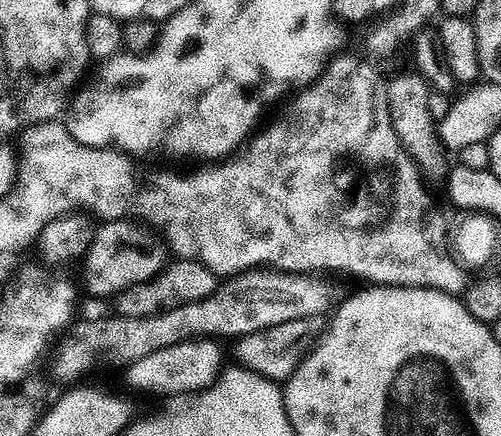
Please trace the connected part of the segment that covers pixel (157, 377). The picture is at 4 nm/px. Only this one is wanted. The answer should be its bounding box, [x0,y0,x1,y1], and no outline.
[124,338,223,396]

